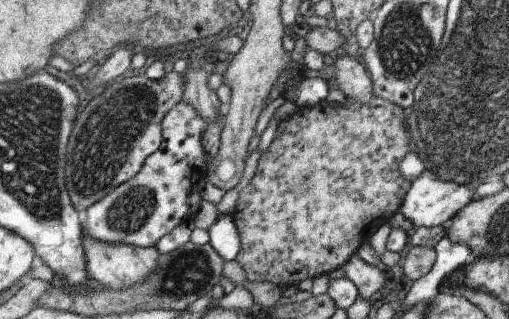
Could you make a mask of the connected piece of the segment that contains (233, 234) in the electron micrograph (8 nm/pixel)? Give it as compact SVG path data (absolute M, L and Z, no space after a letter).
M219 215L217 221L209 227L209 247L223 259L223 261L235 261L241 249L239 235L233 225L231 215Z

